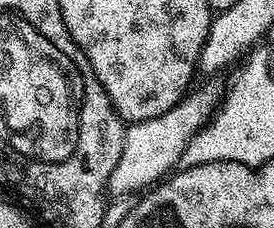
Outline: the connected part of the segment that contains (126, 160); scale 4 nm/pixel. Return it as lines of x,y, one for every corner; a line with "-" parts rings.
209,79
202,89
188,92
183,100
171,111
159,115
155,119
132,122
125,130
123,139
123,155
119,155
119,163
115,163
115,171
109,176
108,192
133,193
146,190
148,187
160,182
180,164
183,151
187,143
196,135
204,125
207,125
223,96
222,86
217,86
216,80

